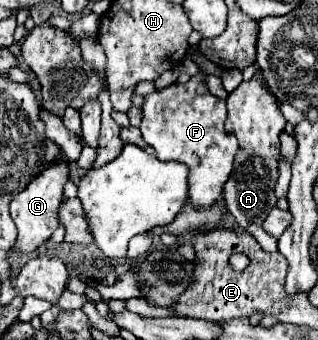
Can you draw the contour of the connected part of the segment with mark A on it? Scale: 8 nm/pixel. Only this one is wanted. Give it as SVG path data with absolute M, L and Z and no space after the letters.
M258 68L254 78L248 82L242 82L234 92L226 98L228 104L228 118L226 118L226 130L234 132L240 150L234 160L234 170L224 186L224 200L228 206L228 212L236 218L238 226L246 232L250 232L258 244L266 252L278 252L278 240L262 230L262 218L270 212L270 208L276 206L274 196L274 184L278 180L278 158L280 158L280 132L284 130L284 116L280 112L280 106L276 98L268 92L264 72Z

